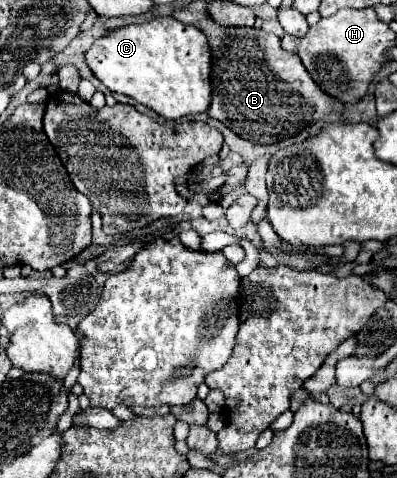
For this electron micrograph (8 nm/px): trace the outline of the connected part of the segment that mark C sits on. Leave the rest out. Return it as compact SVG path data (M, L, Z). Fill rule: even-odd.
M172 16L110 30L86 50L92 74L112 92L134 98L170 120L206 112L210 106L210 48L206 36Z

